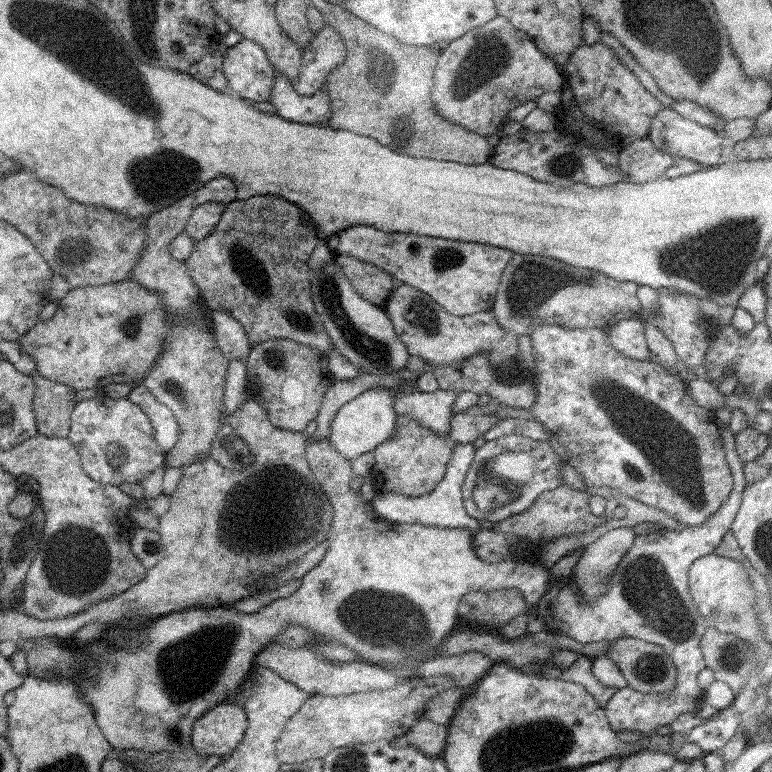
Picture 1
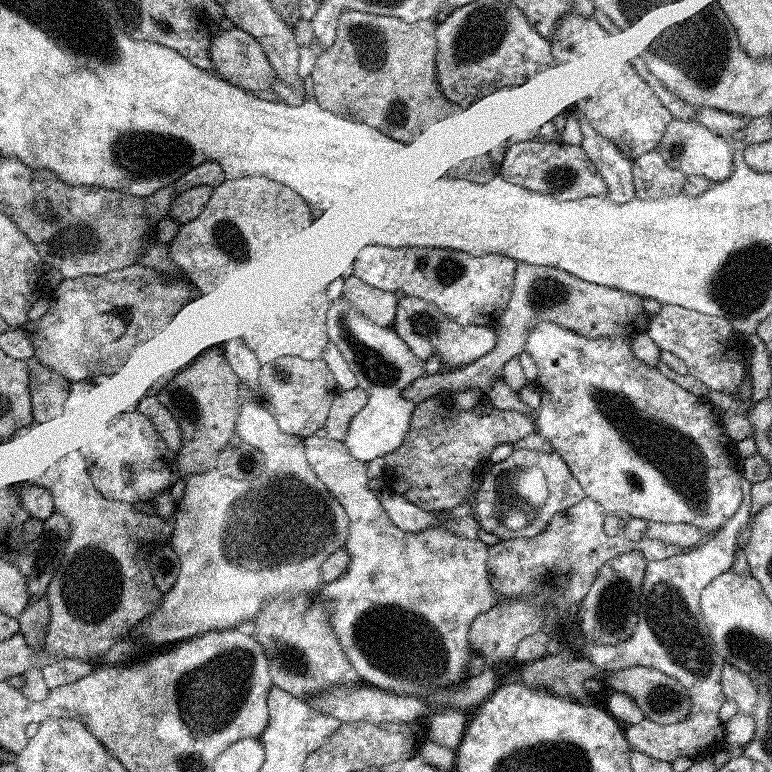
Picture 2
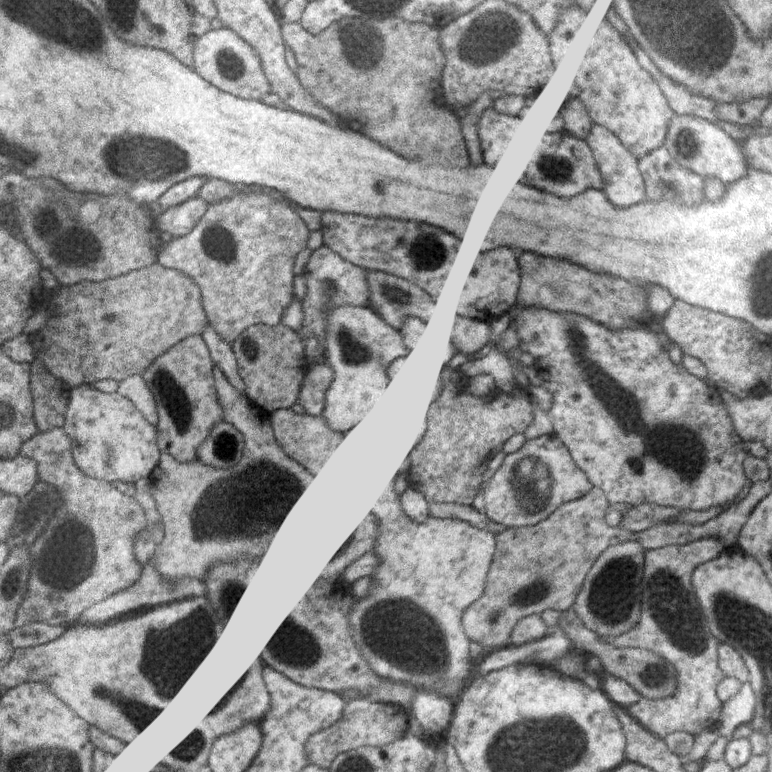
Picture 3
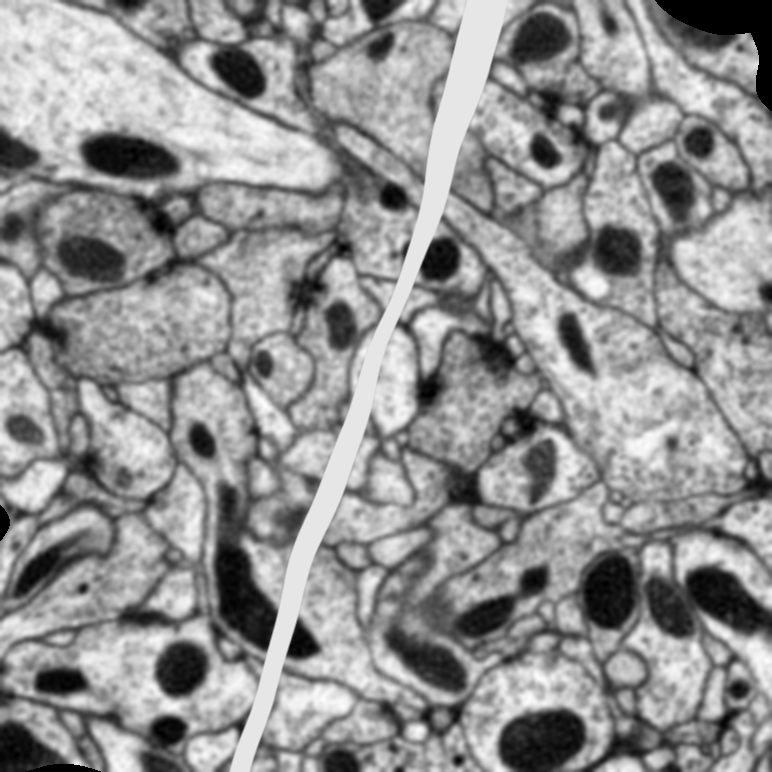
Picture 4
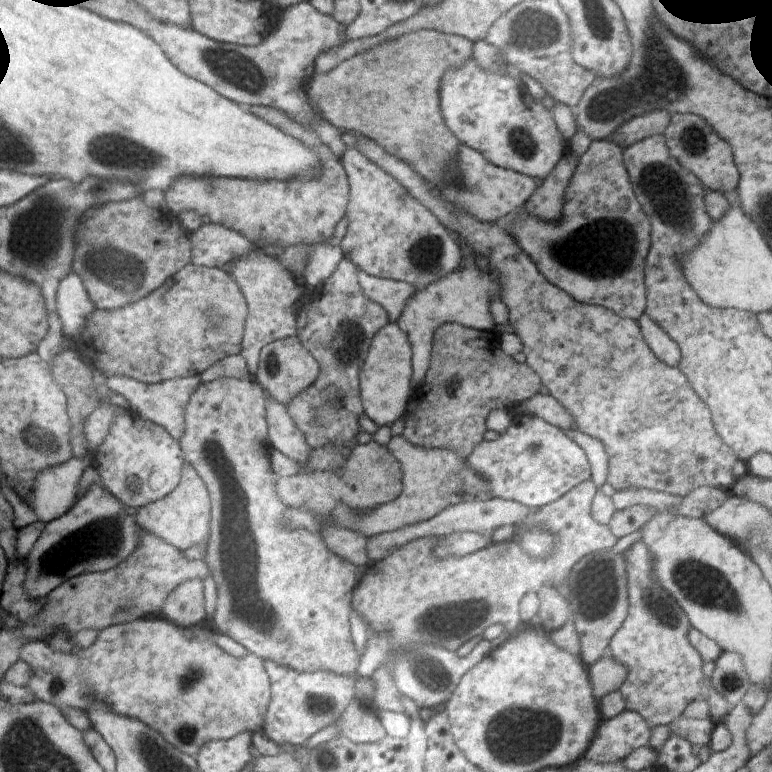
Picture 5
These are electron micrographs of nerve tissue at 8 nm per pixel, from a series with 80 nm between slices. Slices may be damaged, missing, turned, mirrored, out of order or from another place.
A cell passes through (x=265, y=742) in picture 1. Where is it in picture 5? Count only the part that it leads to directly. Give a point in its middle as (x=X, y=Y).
(x=303, y=703)

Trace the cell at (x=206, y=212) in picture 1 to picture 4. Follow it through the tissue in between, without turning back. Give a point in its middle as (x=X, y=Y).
(x=196, y=237)

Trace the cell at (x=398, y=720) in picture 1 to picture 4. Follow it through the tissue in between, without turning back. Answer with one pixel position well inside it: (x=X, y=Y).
(x=373, y=722)

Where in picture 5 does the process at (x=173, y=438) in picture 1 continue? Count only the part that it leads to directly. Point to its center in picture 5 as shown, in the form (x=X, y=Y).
(x=165, y=403)

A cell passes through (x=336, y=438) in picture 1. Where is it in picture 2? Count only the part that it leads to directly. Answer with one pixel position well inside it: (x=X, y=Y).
(x=385, y=367)

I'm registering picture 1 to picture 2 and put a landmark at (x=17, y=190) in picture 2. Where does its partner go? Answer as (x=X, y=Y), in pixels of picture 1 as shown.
(x=26, y=205)

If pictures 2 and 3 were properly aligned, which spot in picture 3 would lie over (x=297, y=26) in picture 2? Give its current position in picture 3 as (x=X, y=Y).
(x=284, y=25)

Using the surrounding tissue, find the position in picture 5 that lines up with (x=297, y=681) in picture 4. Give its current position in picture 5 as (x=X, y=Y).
(x=289, y=679)

